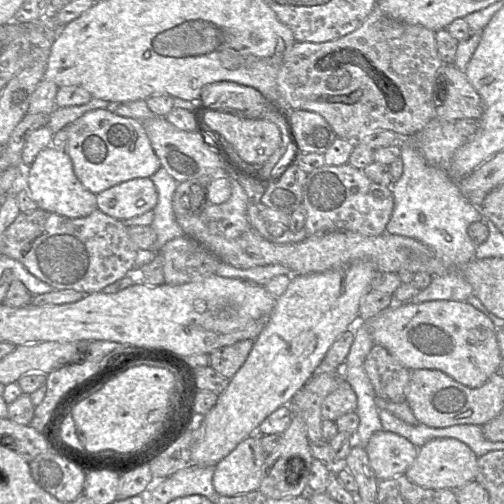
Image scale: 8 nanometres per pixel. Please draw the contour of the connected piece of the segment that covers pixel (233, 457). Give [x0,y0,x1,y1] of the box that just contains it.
[212,435,266,497]

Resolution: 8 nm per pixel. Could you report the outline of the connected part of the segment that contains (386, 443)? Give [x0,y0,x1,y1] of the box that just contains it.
[364,429,418,481]

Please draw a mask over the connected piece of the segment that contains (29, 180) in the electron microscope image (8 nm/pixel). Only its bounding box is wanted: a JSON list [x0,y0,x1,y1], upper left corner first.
[21,148,97,218]

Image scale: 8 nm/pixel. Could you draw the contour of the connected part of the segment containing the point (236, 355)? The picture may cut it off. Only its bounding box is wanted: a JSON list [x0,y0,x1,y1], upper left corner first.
[209,339,254,379]

